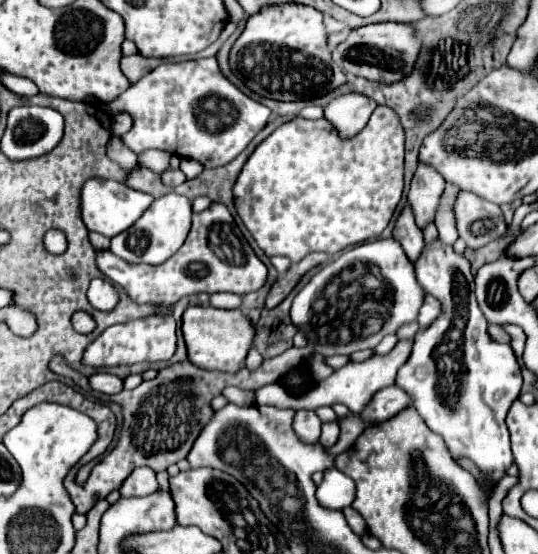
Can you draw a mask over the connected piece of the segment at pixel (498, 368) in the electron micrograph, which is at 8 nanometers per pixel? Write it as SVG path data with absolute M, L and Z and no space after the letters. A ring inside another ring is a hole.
M436 239L434 243L426 245L420 259L414 263L414 269L416 269L416 277L418 277L420 285L424 287L424 291L434 295L442 303L442 315L430 327L416 333L412 355L410 355L408 363L404 367L400 367L396 385L402 387L412 397L412 405L416 407L416 411L420 413L420 417L424 419L428 429L438 433L444 439L452 457L456 461L460 457L472 459L478 465L478 469L492 481L492 485L484 487L486 497L490 497L492 487L506 475L506 469L512 465L510 435L508 435L508 427L506 427L504 419L506 419L510 405L514 403L514 399L520 395L520 389L522 389L520 365L518 365L510 345L498 345L488 335L488 323L476 303L474 277L470 273L470 263L466 261L464 255L454 253L452 247L448 247L448 245L440 243L440 239ZM454 329L458 329L462 333L458 347L450 345L450 339L448 339L448 335Z

